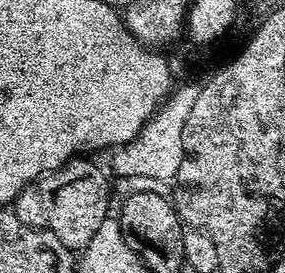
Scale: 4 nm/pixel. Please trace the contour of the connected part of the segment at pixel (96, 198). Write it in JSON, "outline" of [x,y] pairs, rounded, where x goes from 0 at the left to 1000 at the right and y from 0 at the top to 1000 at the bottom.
{"outline":[[[295,571],[256,575],[200,630],[168,634],[133,674],[147,725],[165,736],[165,861],[214,912],[256,930],[305,912],[326,890],[344,842],[386,791],[386,777],[379,777],[379,659],[344,604],[319,601],[302,582],[309,579]]]}

